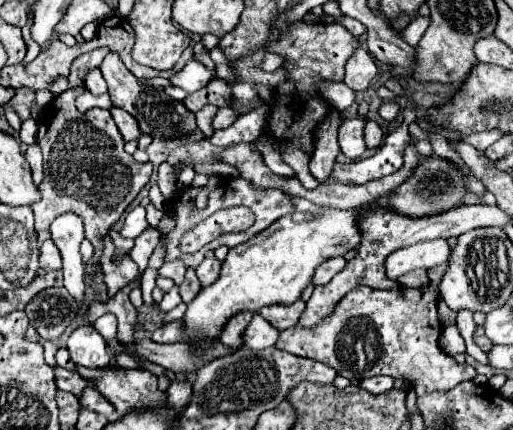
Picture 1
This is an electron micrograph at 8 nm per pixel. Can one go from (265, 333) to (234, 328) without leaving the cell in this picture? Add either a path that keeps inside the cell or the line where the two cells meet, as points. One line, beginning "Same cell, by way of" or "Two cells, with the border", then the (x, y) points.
Two cells, with the border (244, 347), (242, 335), (244, 335), (244, 331), (245, 328), (248, 327), (248, 323), (253, 319), (254, 313)

